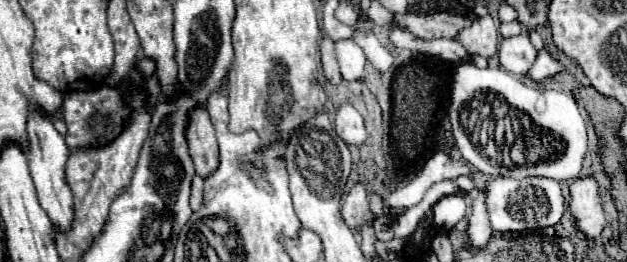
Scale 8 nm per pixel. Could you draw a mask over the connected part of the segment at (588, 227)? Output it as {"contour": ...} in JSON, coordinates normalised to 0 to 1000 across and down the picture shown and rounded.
{"contour":[[[920,679],[911,702],[907,802],[920,840],[920,870],[939,908],[955,901],[965,863],[965,824],[952,725],[955,710],[946,679]]]}

